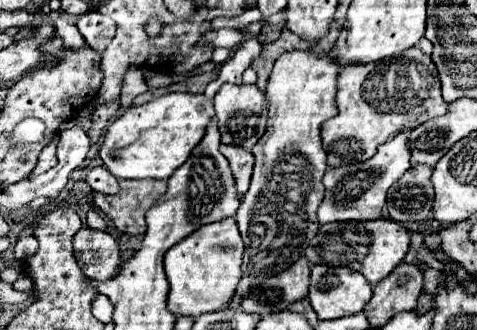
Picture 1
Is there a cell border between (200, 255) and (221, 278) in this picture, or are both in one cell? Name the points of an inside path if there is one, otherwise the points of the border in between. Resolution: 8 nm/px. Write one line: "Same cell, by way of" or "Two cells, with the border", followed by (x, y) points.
Same cell, by way of (215, 264)

